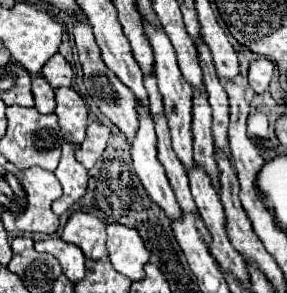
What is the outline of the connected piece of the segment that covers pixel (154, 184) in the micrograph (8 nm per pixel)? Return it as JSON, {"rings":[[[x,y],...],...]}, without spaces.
{"rings":[[[137,103],[137,111],[139,111],[141,125],[137,129],[137,135],[133,141],[133,153],[131,153],[135,173],[141,179],[149,197],[165,211],[165,215],[171,221],[177,221],[183,217],[183,211],[181,207],[177,207],[177,199],[173,195],[173,189],[169,187],[165,169],[157,159],[157,137],[153,129],[153,119],[149,111],[141,109],[141,103]]]}

